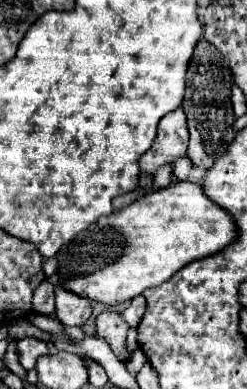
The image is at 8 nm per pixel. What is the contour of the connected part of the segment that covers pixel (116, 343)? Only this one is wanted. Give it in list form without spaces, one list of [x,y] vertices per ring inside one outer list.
[[[101,313],[97,317],[97,329],[95,329],[95,335],[105,339],[111,347],[111,351],[115,353],[115,357],[119,361],[127,361],[129,359],[129,353],[127,353],[127,331],[129,331],[129,325],[121,319],[119,313]]]

